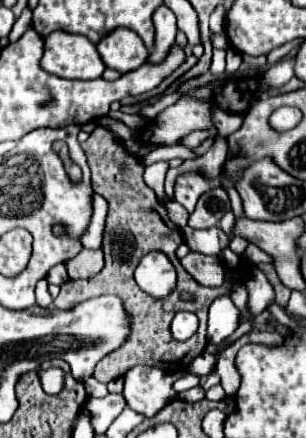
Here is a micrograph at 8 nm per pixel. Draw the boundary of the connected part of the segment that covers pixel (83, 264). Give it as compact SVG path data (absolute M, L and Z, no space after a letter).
M102 248L98 250L82 250L76 258L66 262L68 268L68 276L72 280L76 278L90 278L94 274L98 274L104 266L104 252Z

